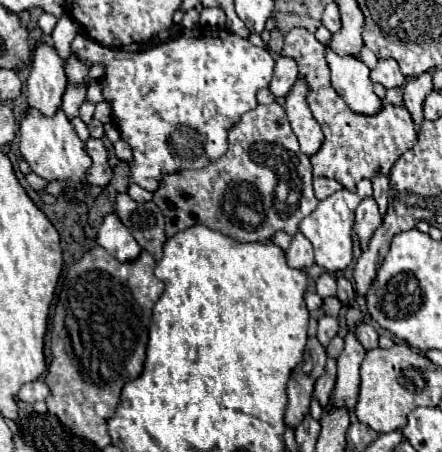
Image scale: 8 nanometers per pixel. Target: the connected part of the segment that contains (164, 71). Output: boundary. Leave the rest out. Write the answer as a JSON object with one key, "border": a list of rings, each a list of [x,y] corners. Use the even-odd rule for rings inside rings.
{"border":[[[194,27],[190,31],[182,31],[180,37],[138,53],[110,49],[78,35],[72,41],[72,53],[76,53],[76,57],[84,63],[104,65],[104,77],[100,79],[102,97],[114,111],[114,123],[120,131],[120,137],[132,147],[134,161],[130,175],[134,183],[146,191],[156,191],[164,173],[200,169],[210,159],[220,157],[228,147],[228,131],[246,111],[258,105],[256,91],[270,85],[274,69],[274,59],[266,49],[252,45],[248,39],[242,39],[228,29],[216,27]]]}

